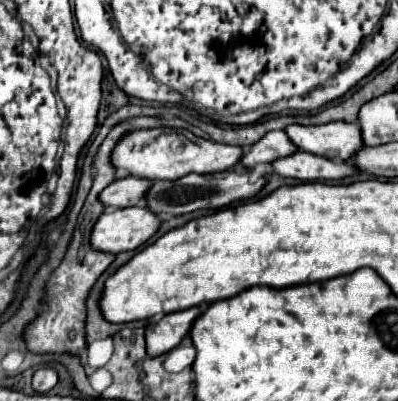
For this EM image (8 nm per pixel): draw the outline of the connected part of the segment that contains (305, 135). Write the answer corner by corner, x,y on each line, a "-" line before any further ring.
326,123
326,125
290,125
286,127
286,133
294,141
294,145
302,151
322,155
326,159
332,159
336,163
350,161
362,143
362,133
356,123

